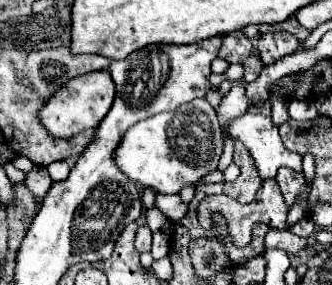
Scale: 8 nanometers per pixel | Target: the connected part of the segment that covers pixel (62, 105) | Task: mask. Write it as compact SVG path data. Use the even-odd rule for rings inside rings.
M109 70L75 76L41 108L41 122L53 136L71 138L87 128L97 128L99 122L111 110L113 98L115 98L115 84L111 80Z

